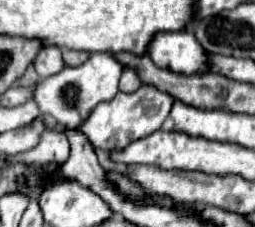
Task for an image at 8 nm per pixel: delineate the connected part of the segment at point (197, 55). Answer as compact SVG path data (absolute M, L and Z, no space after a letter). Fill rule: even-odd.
M162 31L158 35L154 35L154 39L150 41L148 47L150 59L160 65L162 69L170 69L174 73L184 73L184 75L192 75L192 73L206 73L208 65L206 65L206 51L202 49L202 45L194 39L192 31Z

